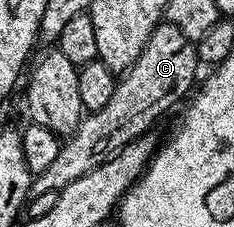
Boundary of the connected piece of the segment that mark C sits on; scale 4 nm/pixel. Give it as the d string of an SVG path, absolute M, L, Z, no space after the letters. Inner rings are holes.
M166 21L158 23L145 49L141 49L141 57L137 57L129 70L118 76L113 97L109 97L105 109L84 114L77 130L66 136L51 166L34 176L32 196L50 191L59 192L83 174L97 169L135 138L150 132L159 115L165 114L178 99L183 101L188 98L189 92L196 86L195 74L199 70L201 64L195 52L195 43L185 37L185 33L177 29L177 25Z

